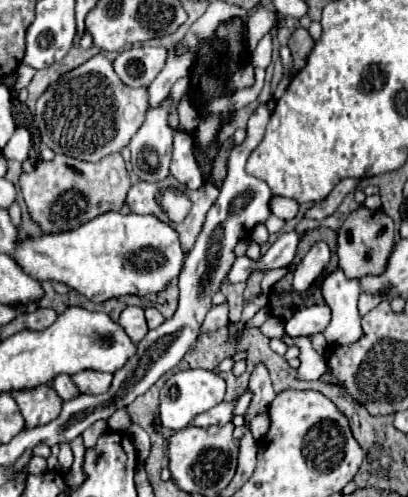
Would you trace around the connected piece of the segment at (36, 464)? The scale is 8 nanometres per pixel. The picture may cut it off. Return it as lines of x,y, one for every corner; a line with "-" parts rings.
32,456
30,462
24,466
22,472
26,474
42,474
46,470
46,458
40,458
40,456

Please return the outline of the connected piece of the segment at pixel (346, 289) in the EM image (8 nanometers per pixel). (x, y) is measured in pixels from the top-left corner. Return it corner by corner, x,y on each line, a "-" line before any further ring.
338,268
324,276
320,284
322,296
332,310
332,320
324,330
328,344
352,344
362,336
360,314
358,314
358,296
360,282
356,278
346,278
346,274

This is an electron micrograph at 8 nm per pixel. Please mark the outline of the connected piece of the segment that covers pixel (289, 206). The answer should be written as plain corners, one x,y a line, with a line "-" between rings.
272,196
270,198
270,210
272,214
276,214
282,220
290,220
296,216
298,212
298,204
290,198
282,198
282,196

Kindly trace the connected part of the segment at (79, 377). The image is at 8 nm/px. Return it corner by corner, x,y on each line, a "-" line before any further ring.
82,370
72,374
72,382
78,386
80,392
86,392
86,394
106,392
106,388
110,388
110,380
112,380
112,374
98,372
98,370

